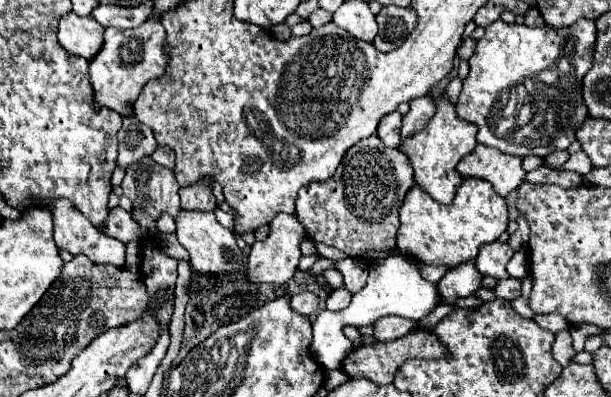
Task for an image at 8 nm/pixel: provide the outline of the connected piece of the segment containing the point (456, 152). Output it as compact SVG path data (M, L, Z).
M445 96L437 98L435 102L437 102L437 112L433 114L431 122L421 132L403 140L399 150L409 158L413 166L415 184L427 194L431 194L431 198L437 200L439 204L451 204L457 188L461 186L461 176L455 170L455 166L459 160L463 160L463 156L467 156L477 146L475 140L477 128L475 124L459 120L455 114L455 104L451 104Z

